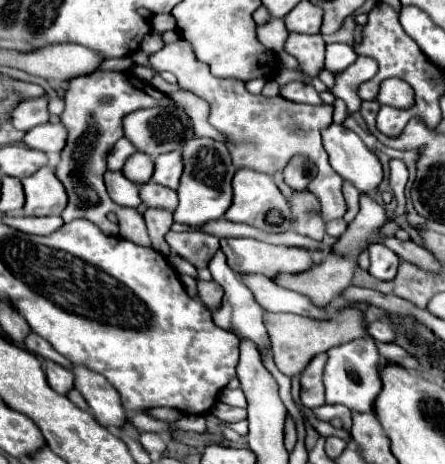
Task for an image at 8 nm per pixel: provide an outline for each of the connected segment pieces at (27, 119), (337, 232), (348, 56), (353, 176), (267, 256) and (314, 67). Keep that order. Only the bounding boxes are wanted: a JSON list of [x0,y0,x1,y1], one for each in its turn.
[[11,95,49,131],[325,219,347,237],[327,43,355,73],[323,123,383,195],[221,239,313,279],[285,33,323,77]]

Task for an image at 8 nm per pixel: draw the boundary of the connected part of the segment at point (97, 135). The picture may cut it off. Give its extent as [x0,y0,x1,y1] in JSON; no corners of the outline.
[55,71,173,247]

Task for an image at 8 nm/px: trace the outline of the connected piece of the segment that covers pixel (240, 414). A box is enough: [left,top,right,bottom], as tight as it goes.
[211,403,247,423]

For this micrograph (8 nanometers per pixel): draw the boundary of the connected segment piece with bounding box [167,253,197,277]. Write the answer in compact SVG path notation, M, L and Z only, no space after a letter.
M167 255L167 259L169 259L169 263L177 269L177 273L179 275L191 275L191 277L197 277L197 271L195 271L195 267L189 263L189 261L183 261L179 255Z

